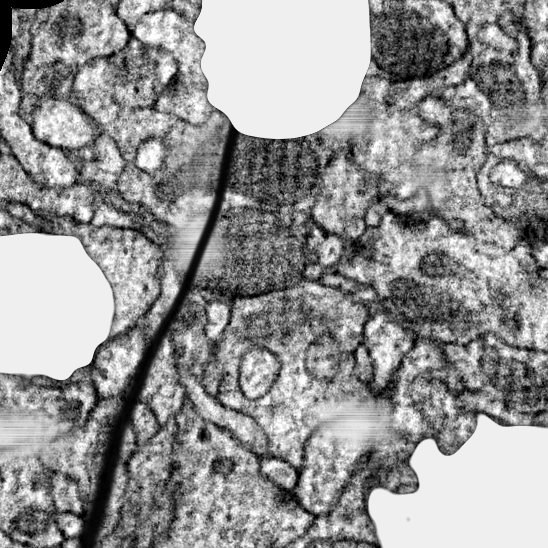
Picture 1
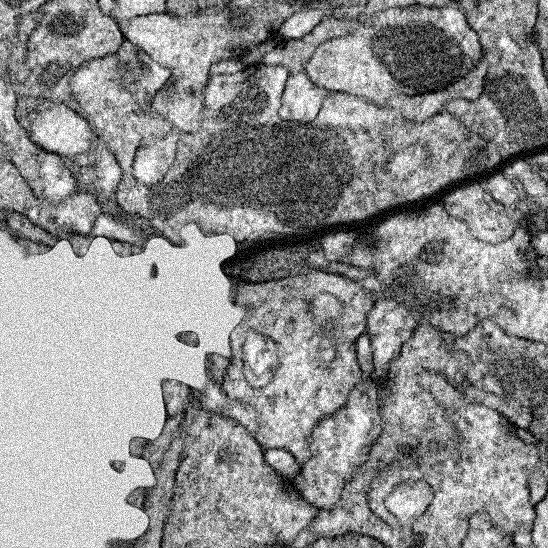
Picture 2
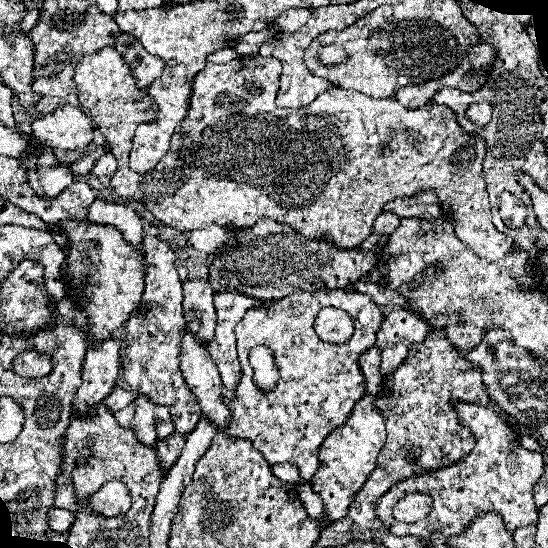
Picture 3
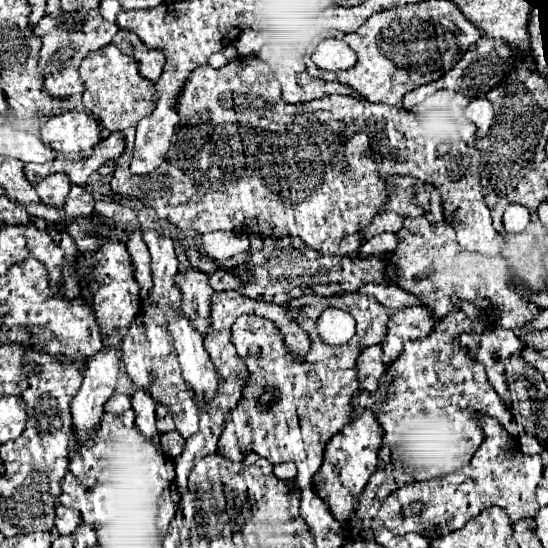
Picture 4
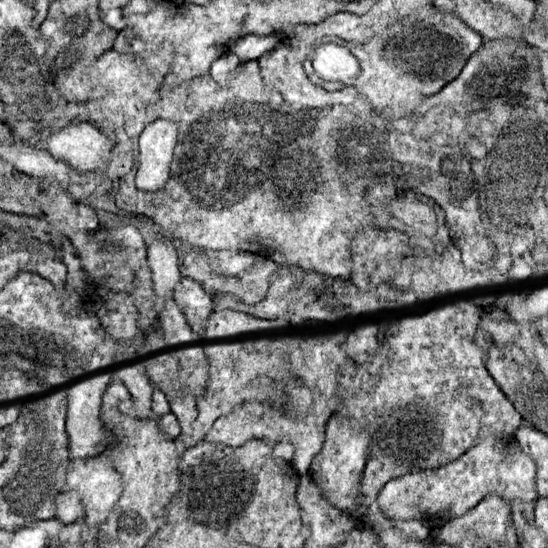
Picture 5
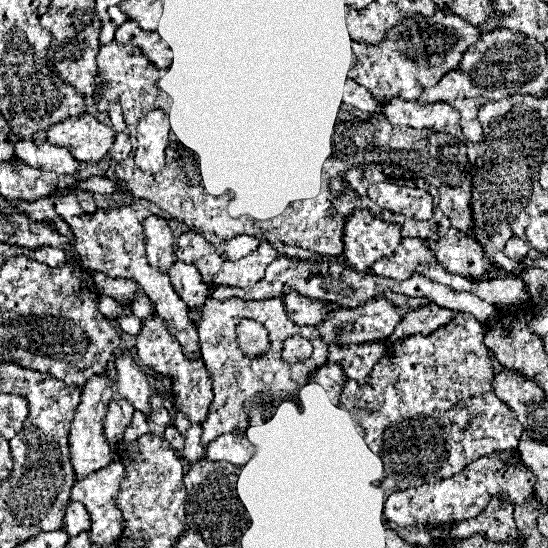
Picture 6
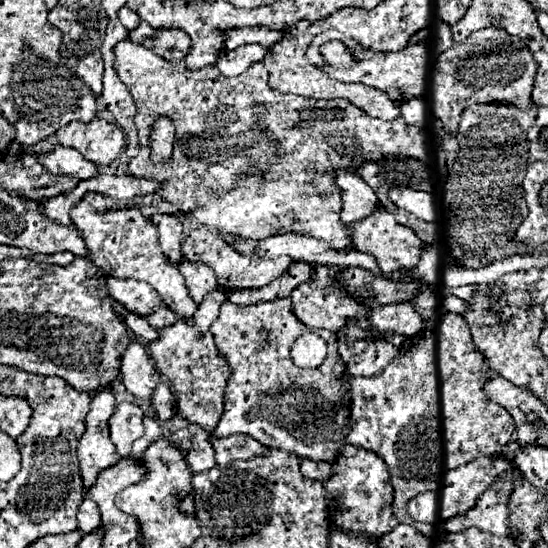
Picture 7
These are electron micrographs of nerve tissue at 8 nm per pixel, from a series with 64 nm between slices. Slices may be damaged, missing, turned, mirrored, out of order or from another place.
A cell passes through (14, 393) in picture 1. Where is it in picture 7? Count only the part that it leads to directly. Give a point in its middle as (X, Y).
(43, 500)

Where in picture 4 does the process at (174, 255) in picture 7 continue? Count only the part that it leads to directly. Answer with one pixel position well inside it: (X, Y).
(150, 359)

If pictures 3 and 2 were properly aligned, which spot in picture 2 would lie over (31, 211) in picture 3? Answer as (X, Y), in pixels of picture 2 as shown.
(37, 224)

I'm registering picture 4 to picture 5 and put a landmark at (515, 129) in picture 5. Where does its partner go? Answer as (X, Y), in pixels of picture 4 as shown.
(512, 115)

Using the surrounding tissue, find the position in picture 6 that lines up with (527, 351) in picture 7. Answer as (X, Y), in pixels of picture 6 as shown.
(536, 351)

